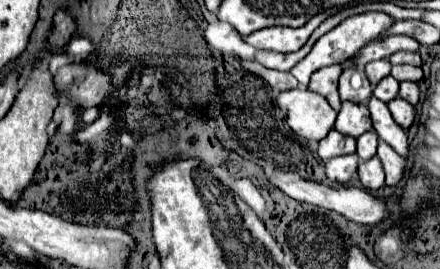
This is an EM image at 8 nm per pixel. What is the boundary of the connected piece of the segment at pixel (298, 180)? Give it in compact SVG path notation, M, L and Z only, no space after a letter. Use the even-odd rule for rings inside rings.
M275 171L271 177L267 177L271 185L275 185L277 189L281 189L285 195L297 199L297 201L305 201L305 203L311 203L311 205L317 205L317 207L323 207L323 209L331 209L331 211L337 211L339 215L347 217L349 221L355 221L359 225L377 225L381 221L385 221L389 217L389 211L387 211L387 203L385 199L379 199L379 197L373 197L371 193L367 193L365 189L359 189L359 187L327 187L323 183L315 183L315 181L307 181L303 179L301 175L297 175L295 171Z

